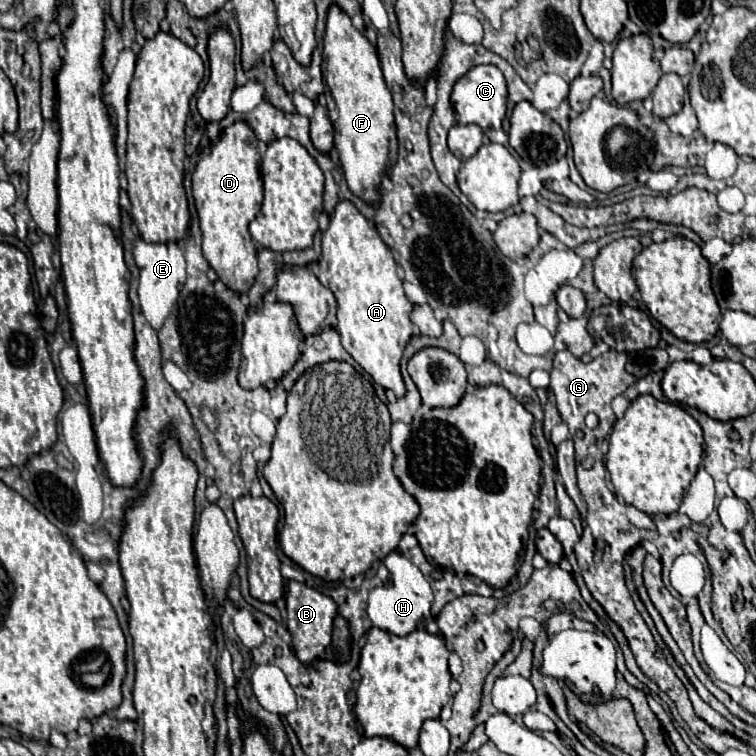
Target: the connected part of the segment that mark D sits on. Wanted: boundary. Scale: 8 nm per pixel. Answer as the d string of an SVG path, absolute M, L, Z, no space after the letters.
M236 120L220 132L216 142L202 148L192 174L192 196L202 228L204 258L230 290L238 294L246 292L258 272L256 244L248 232L248 224L260 212L264 198L258 140L246 120Z

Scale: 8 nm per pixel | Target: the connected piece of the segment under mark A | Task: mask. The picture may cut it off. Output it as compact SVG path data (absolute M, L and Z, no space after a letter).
M342 200L336 204L328 228L322 232L322 256L320 256L320 272L318 280L328 286L338 300L338 334L342 338L342 346L346 352L374 378L376 384L392 390L396 396L404 396L406 386L400 374L400 358L404 346L412 336L412 302L404 294L404 282L398 272L398 264L392 256L392 250L384 244L374 224L364 218L358 208L350 200Z

